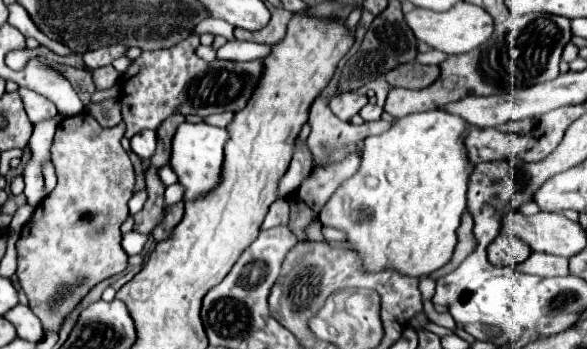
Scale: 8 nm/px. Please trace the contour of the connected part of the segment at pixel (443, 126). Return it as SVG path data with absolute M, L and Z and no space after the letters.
M418 112L394 120L394 124L376 136L368 136L362 148L362 164L326 202L320 222L348 234L348 242L364 258L366 270L394 268L406 276L430 276L442 268L454 252L456 230L466 212L466 190L470 160L466 156L464 136L470 124L450 112Z

